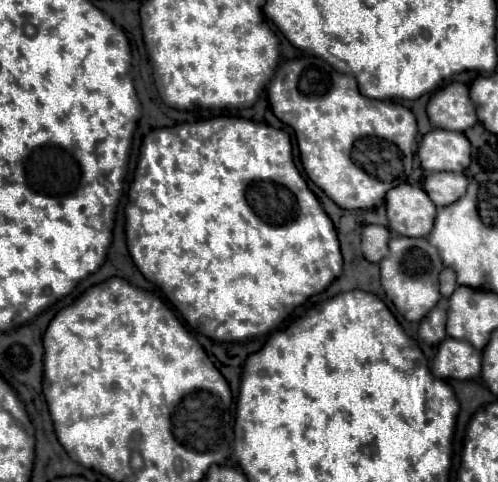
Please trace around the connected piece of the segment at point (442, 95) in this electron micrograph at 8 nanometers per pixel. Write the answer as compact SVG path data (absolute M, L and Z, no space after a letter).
M461 82L437 90L427 104L427 114L435 128L449 128L453 132L465 132L477 122L469 88Z

